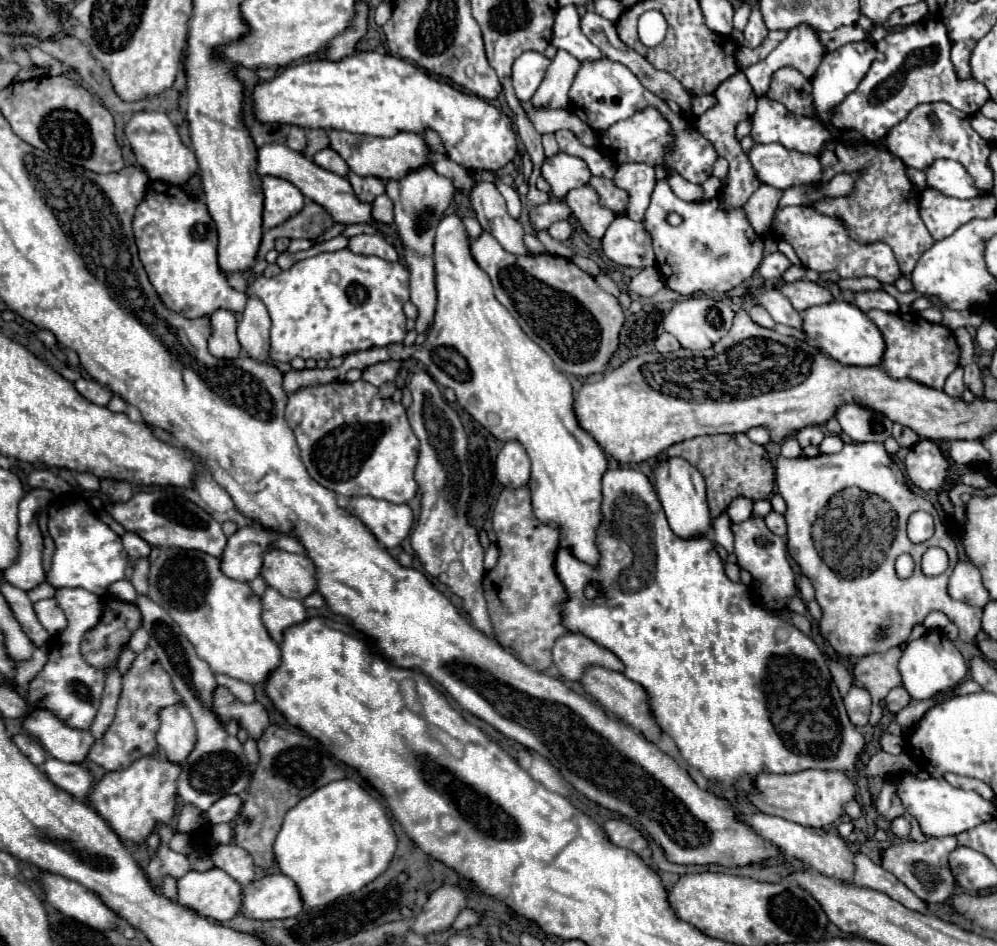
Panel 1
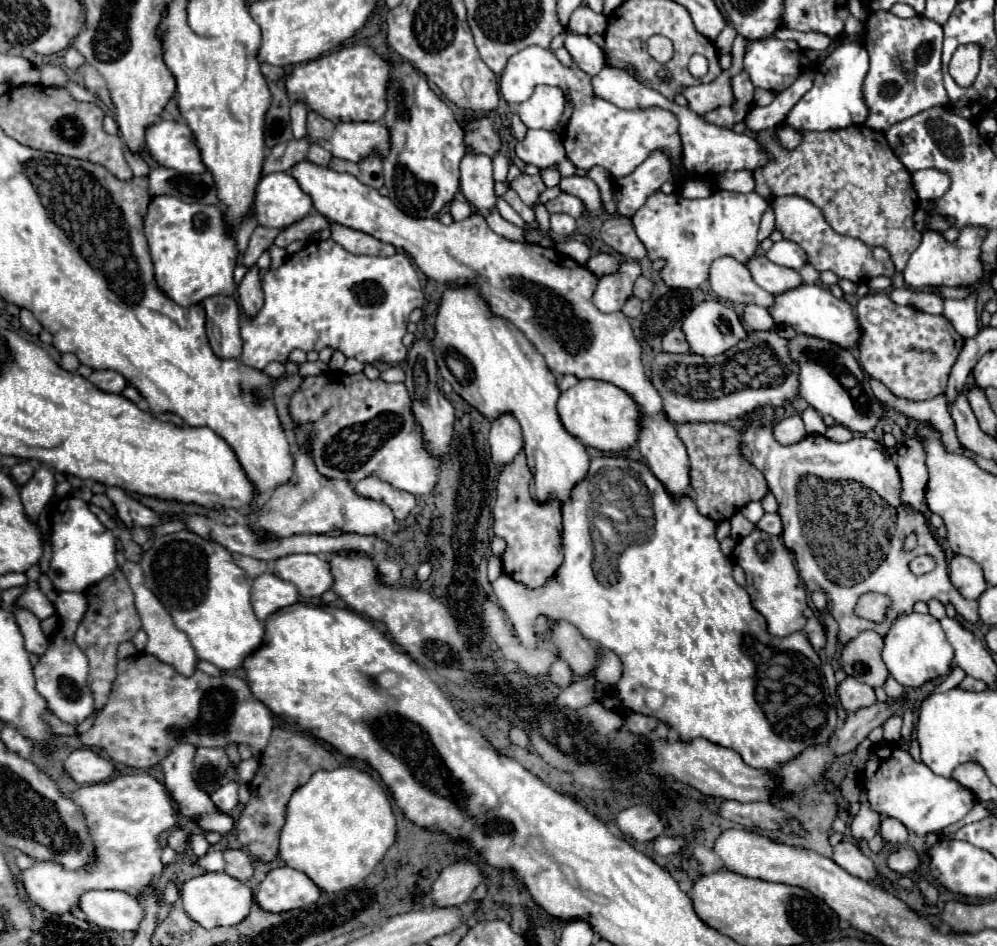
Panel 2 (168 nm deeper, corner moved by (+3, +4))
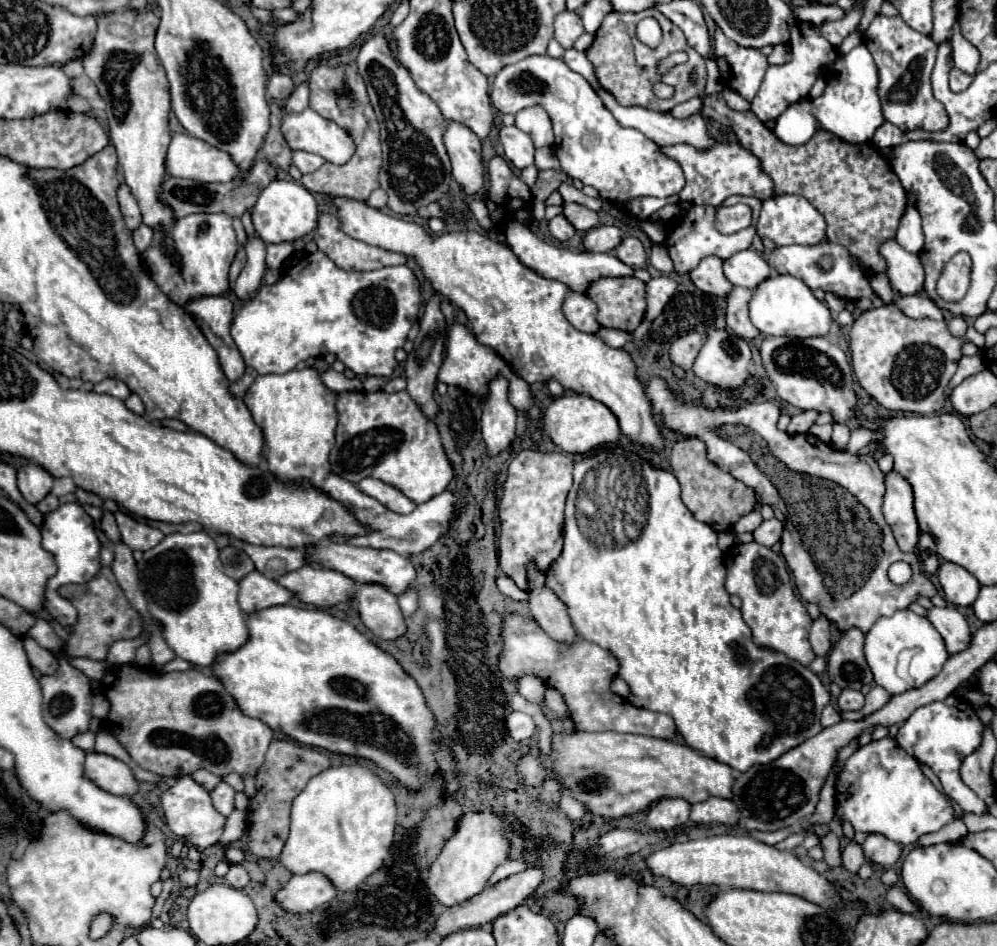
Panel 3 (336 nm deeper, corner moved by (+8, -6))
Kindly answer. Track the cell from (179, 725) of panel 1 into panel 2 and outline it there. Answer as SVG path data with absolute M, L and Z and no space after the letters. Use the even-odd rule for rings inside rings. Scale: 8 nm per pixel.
M178 744L162 762L164 786L176 802L178 812L190 820L218 812L214 802L210 800L210 794L194 782L194 754L196 748L192 748L190 744Z

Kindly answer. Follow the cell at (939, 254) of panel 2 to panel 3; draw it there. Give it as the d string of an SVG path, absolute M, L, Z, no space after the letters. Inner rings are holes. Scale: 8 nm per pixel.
M887 240L881 256L887 260L887 276L895 290L901 294L923 292L923 264L919 262L919 254L903 250L895 240Z

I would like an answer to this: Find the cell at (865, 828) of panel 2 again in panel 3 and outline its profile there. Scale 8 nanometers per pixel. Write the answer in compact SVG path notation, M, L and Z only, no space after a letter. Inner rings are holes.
M851 840L843 850L843 868L847 868L849 872L857 872L863 862L865 862L865 854L861 844Z

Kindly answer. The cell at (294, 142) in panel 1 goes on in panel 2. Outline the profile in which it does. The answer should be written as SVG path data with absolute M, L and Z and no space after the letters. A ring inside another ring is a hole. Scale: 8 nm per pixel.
M302 100L292 102L290 116L292 116L292 126L294 126L294 136L296 138L306 136L306 112L308 112L308 106Z

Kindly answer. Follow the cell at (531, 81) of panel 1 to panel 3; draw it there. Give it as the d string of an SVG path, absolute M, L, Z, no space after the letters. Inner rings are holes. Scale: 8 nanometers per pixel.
M527 56L517 64L505 66L493 80L491 104L503 114L517 114L523 108L541 104L551 116L555 144L565 154L557 154L563 172L583 184L593 186L607 202L627 202L637 196L673 196L685 186L681 166L659 154L653 140L635 128L623 128L603 106L589 82L573 72L563 60L551 56Z

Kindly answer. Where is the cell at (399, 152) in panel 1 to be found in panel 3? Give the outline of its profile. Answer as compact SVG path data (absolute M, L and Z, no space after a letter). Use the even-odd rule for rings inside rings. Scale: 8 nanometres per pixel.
M307 108L301 114L287 114L281 132L291 150L305 150L323 156L335 166L343 166L355 154L355 142L347 130Z

